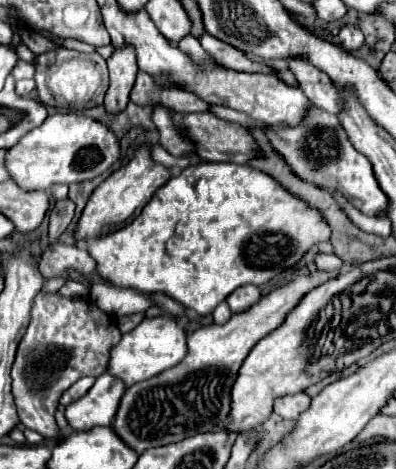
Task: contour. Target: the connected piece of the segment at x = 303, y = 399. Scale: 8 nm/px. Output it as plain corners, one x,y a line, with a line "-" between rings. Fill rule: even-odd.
305,392
293,396
281,396
275,402
275,412
287,420
297,420
301,412
305,412
311,404
311,398

